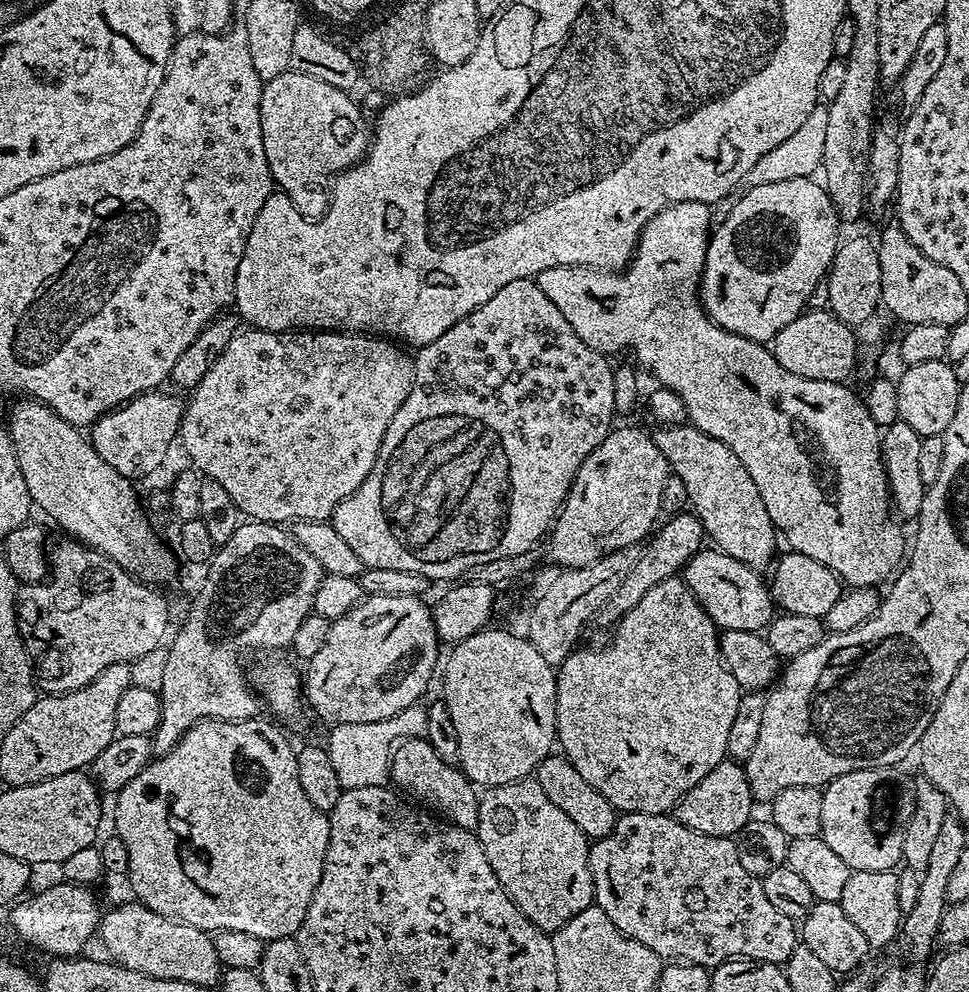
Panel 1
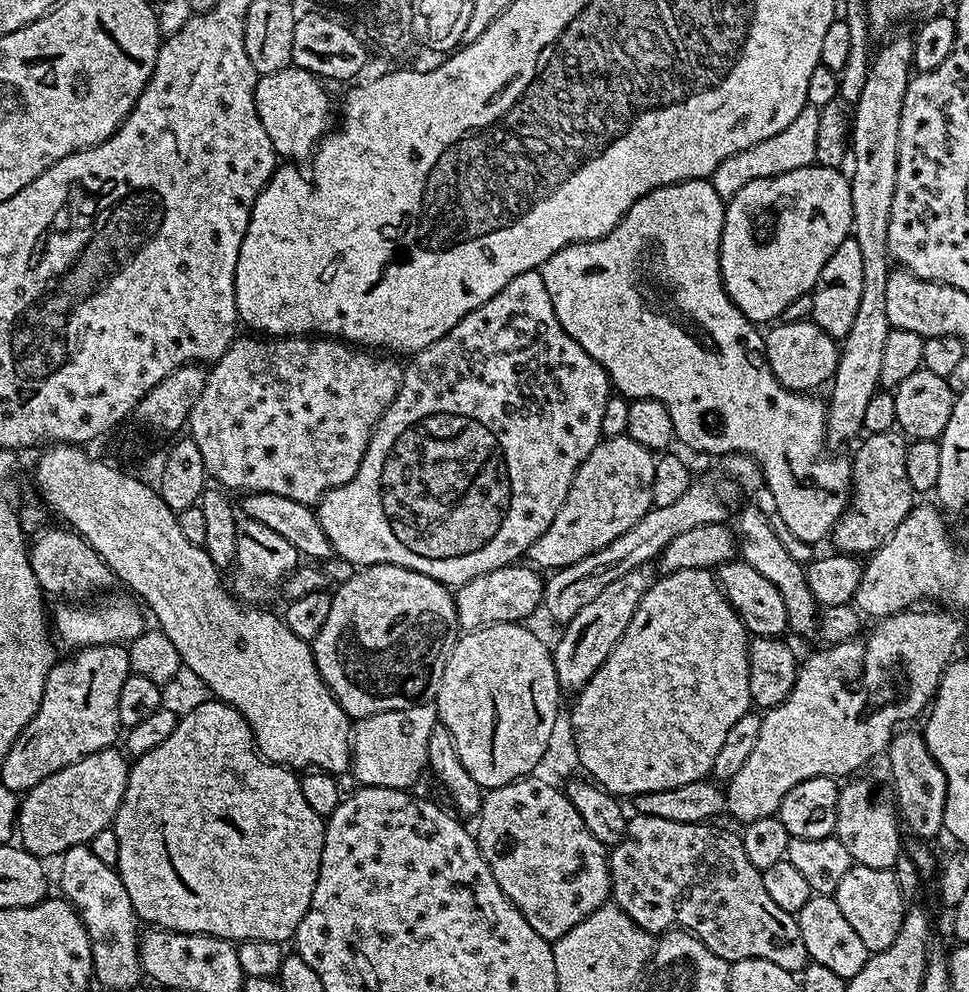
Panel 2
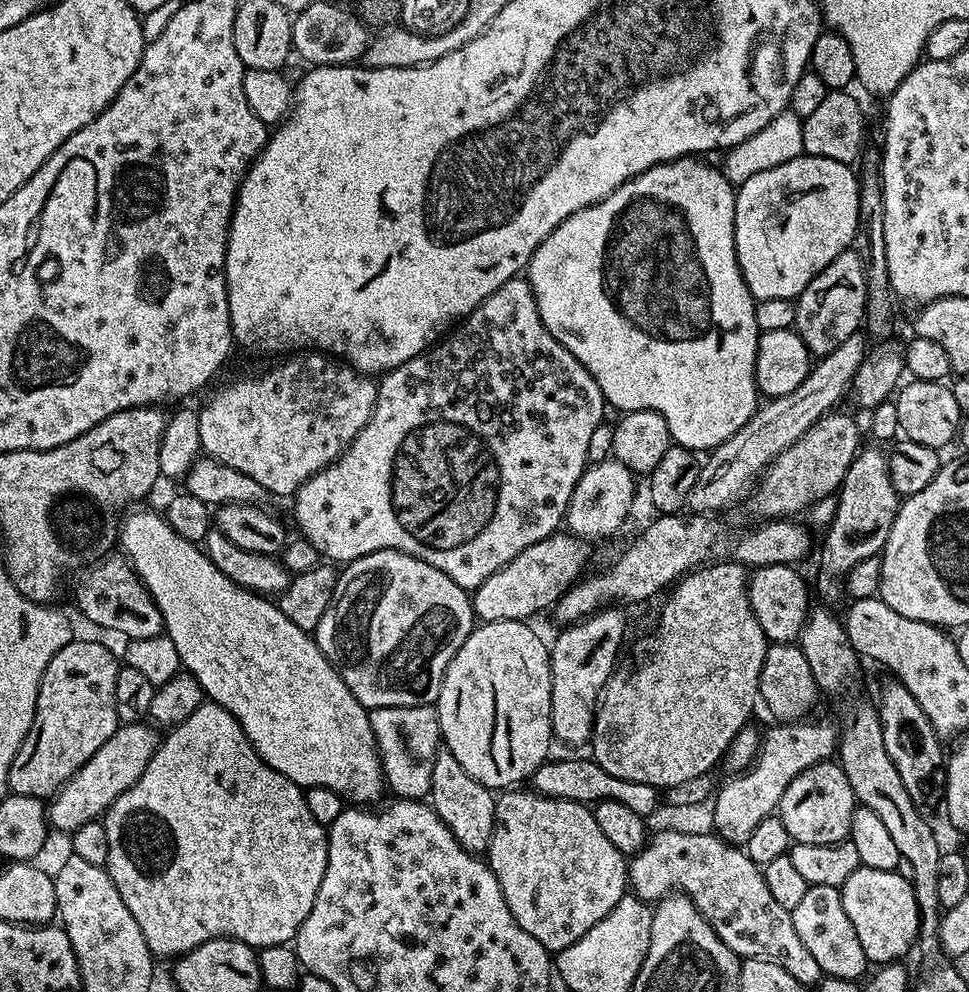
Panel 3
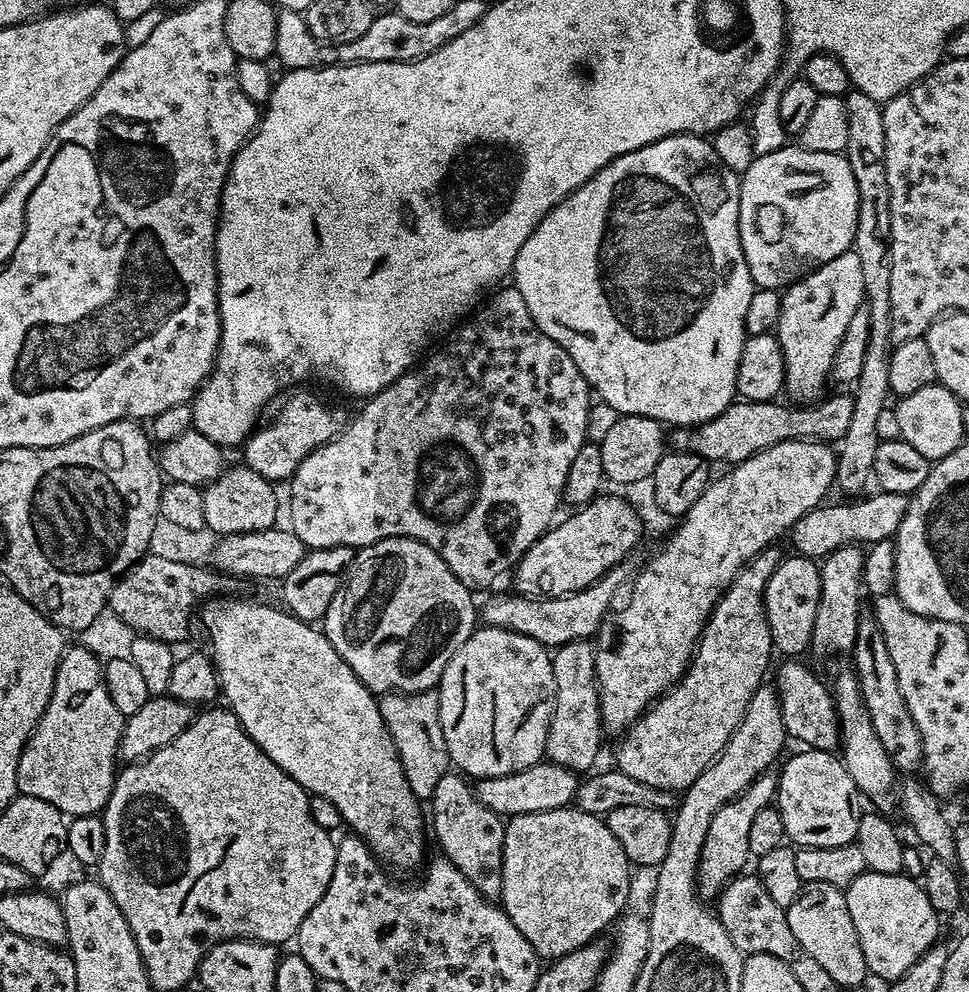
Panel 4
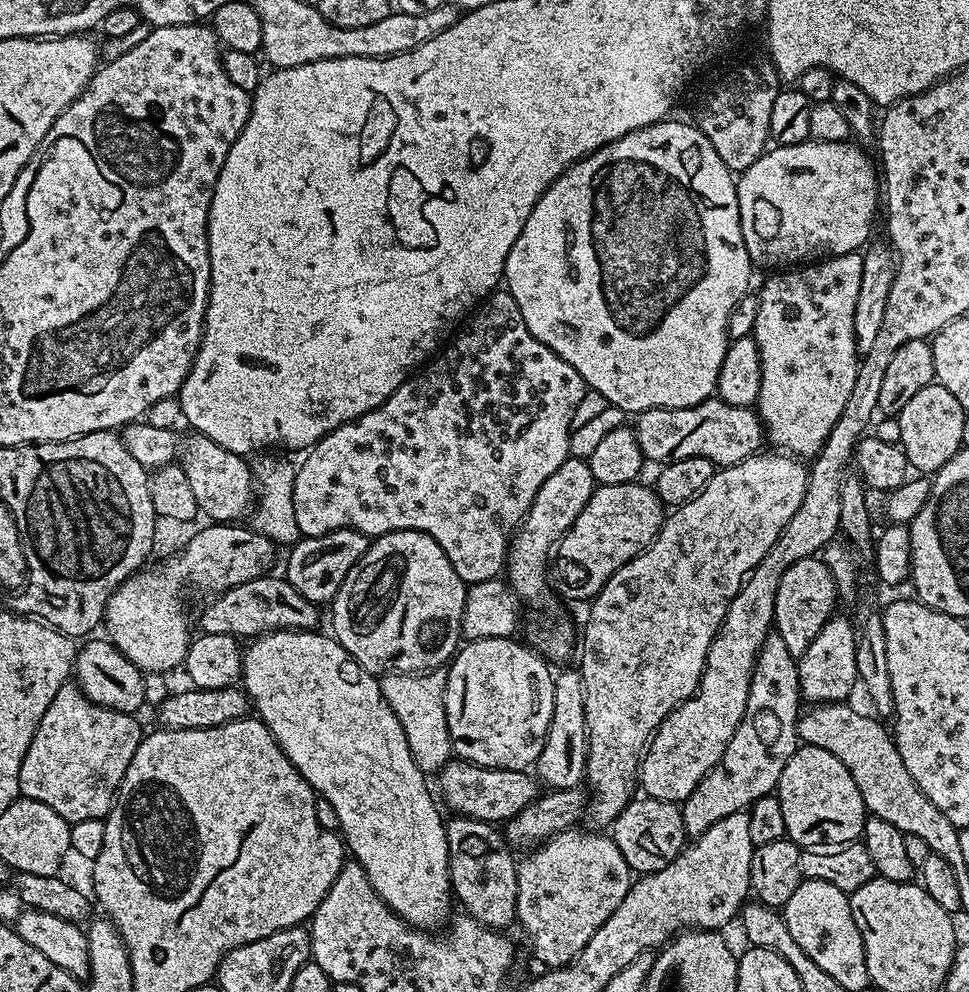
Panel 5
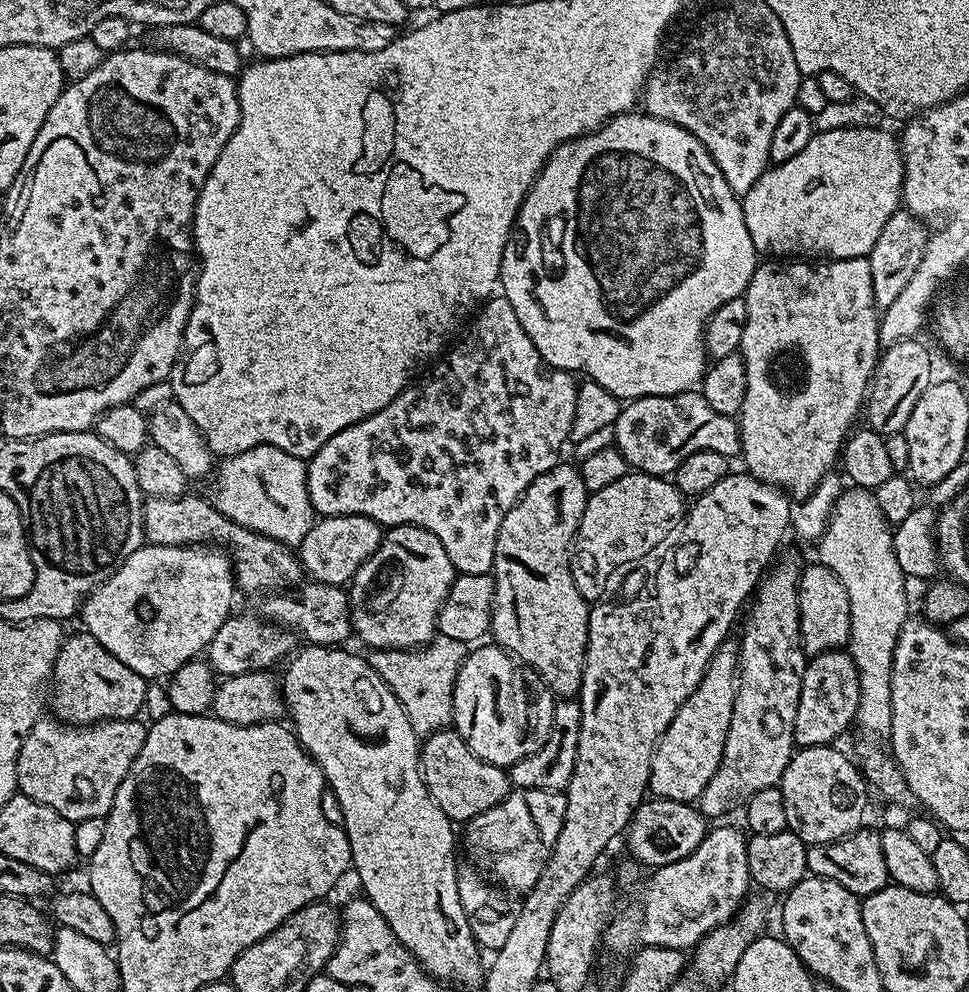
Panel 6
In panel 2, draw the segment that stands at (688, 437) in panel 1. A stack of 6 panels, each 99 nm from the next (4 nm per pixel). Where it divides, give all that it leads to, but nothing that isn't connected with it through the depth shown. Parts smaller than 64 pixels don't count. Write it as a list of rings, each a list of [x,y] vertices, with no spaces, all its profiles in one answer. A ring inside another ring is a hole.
[[[744,508],[740,517],[734,523],[735,531],[738,533],[738,552],[742,559],[758,574],[774,582],[778,592],[782,594],[782,602],[786,602],[786,618],[789,629],[798,635],[804,636],[807,632],[815,633],[818,628],[818,605],[816,595],[810,590],[808,573],[805,565],[796,561],[796,556],[780,541],[778,533],[772,529],[768,516],[760,508]]]

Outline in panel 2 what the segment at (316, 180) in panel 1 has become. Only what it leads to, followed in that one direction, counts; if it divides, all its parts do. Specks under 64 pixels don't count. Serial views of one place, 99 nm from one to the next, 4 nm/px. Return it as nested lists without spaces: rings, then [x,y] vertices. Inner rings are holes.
[[[295,66],[278,70],[274,74],[260,76],[256,82],[256,109],[262,118],[262,127],[270,134],[277,157],[288,162],[307,161],[315,153],[319,143],[329,131],[328,115],[332,104],[328,92],[311,72]]]

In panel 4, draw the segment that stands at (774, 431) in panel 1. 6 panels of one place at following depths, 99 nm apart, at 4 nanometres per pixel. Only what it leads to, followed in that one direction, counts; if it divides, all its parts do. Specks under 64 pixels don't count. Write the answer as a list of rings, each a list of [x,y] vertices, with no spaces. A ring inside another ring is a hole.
[[[691,134],[664,136],[658,142],[650,142],[638,150],[630,150],[630,154],[614,158],[545,214],[534,234],[522,242],[522,250],[518,250],[510,276],[516,279],[513,280],[514,287],[526,301],[526,310],[530,318],[534,318],[538,330],[542,330],[546,338],[558,342],[558,346],[574,358],[574,366],[578,366],[586,378],[589,389],[599,399],[601,396],[613,408],[613,413],[654,418],[665,426],[694,428],[718,418],[718,414],[737,399],[736,379],[746,339],[746,310],[757,286],[752,281],[740,241],[740,176],[731,172],[722,158],[718,158],[716,145],[711,139]]]

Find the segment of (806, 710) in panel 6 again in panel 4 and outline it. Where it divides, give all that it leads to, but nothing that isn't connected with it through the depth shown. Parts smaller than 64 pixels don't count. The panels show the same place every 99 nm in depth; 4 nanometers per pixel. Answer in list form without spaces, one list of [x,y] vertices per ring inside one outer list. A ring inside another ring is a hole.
[[[844,544],[834,549],[829,556],[823,557],[820,564],[820,597],[818,598],[818,614],[814,614],[814,634],[811,651],[816,652],[848,652],[856,646],[858,634],[858,618],[862,611],[862,581],[864,579],[863,547],[856,544]]]

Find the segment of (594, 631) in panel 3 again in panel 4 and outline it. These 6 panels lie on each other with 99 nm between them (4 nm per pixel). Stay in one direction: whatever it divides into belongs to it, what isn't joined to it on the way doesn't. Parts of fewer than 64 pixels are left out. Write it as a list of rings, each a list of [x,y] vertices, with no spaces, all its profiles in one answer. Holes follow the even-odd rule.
[[[575,640],[555,649],[551,657],[556,701],[550,718],[550,730],[546,734],[544,754],[551,763],[566,766],[566,770],[577,774],[588,774],[597,767],[595,764],[600,756],[600,736],[602,737],[600,687],[596,685],[596,649],[592,640]]]

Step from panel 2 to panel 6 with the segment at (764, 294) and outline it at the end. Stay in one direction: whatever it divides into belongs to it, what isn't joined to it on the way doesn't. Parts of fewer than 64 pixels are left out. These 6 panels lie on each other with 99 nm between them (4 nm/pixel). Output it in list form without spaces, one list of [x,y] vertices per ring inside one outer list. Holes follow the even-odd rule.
[[[846,128],[830,130],[829,132],[817,131],[806,142],[805,148],[794,154],[790,162],[769,167],[767,172],[754,182],[754,186],[742,198],[746,230],[750,230],[750,242],[754,242],[757,253],[768,258],[827,258],[828,260],[845,260],[867,256],[872,251],[874,242],[878,242],[878,234],[882,234],[882,226],[890,222],[890,218],[901,207],[902,193],[904,191],[904,156],[900,152],[900,142],[895,135],[884,132],[880,128]]]

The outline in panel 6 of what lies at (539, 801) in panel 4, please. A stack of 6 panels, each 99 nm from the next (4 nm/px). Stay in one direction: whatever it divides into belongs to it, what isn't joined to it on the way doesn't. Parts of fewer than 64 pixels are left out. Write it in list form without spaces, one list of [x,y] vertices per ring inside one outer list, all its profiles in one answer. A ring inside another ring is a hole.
[[[454,730],[433,732],[420,745],[420,773],[430,798],[454,822],[473,820],[478,814],[498,806],[513,791],[505,769],[478,758]]]

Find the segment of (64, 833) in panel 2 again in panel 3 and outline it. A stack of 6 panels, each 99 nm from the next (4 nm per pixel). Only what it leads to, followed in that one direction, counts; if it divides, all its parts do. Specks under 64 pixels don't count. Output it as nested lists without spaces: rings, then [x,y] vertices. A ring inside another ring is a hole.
[[[121,723],[114,734],[110,734],[110,738],[106,738],[102,746],[98,746],[98,754],[94,754],[94,758],[90,758],[90,762],[79,768],[60,787],[59,792],[51,797],[46,808],[49,825],[55,831],[57,828],[60,832],[71,834],[78,830],[78,826],[86,826],[86,822],[100,820],[107,813],[108,807],[123,792],[130,790],[130,786],[138,782],[138,778],[142,778],[146,766],[150,766],[150,758],[154,758],[154,754],[160,749],[161,739],[161,733],[151,723]]]

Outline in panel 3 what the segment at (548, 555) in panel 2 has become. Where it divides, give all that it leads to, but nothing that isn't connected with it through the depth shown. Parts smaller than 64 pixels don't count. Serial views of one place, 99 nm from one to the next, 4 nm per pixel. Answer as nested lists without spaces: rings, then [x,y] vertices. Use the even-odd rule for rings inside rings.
[[[609,458],[597,464],[589,464],[581,474],[578,486],[574,486],[574,494],[568,503],[567,531],[585,542],[614,535],[623,526],[632,508],[632,499],[636,496],[636,480],[633,472],[617,460]]]

